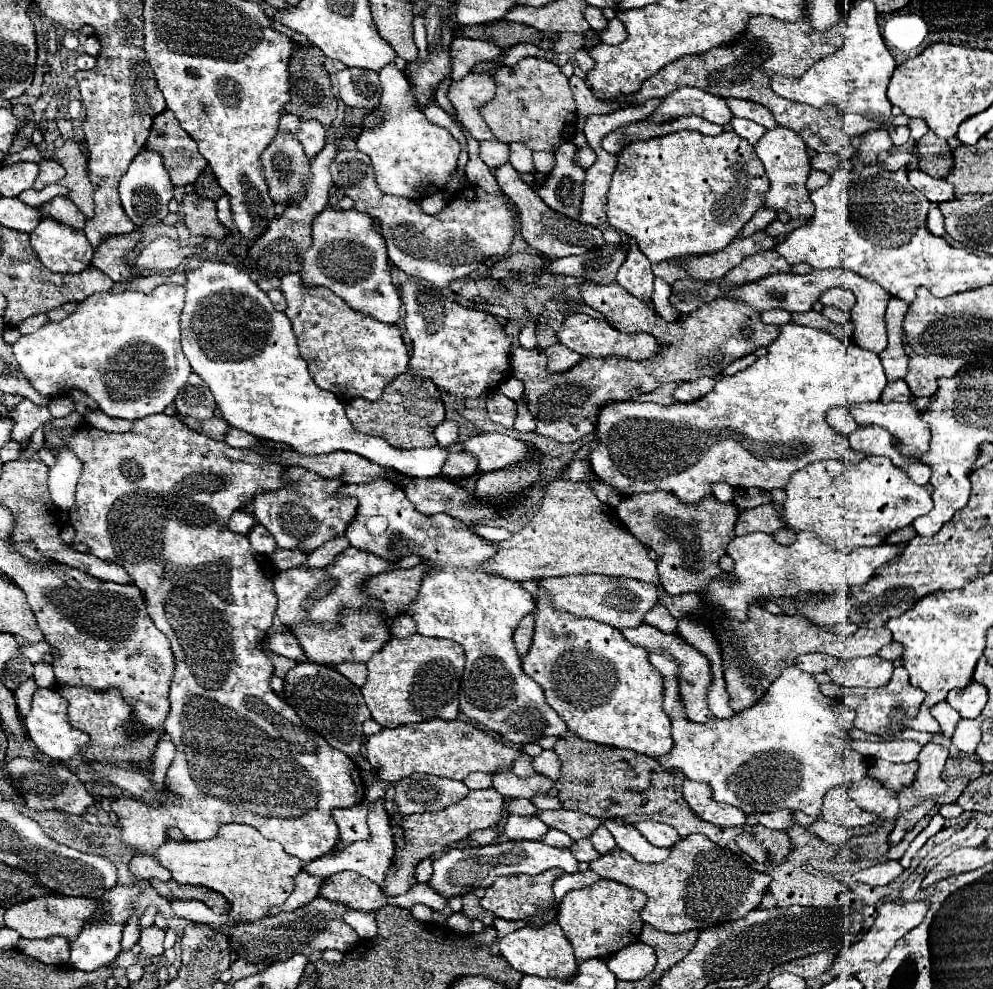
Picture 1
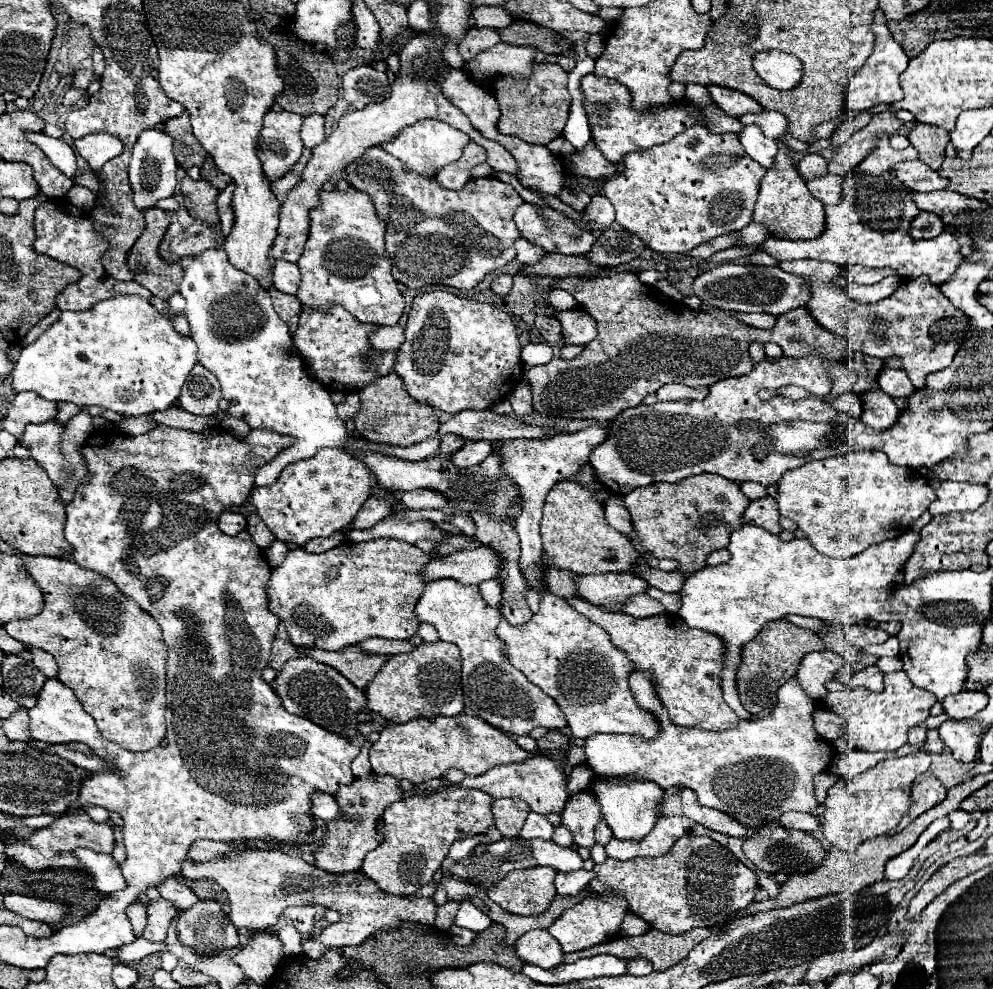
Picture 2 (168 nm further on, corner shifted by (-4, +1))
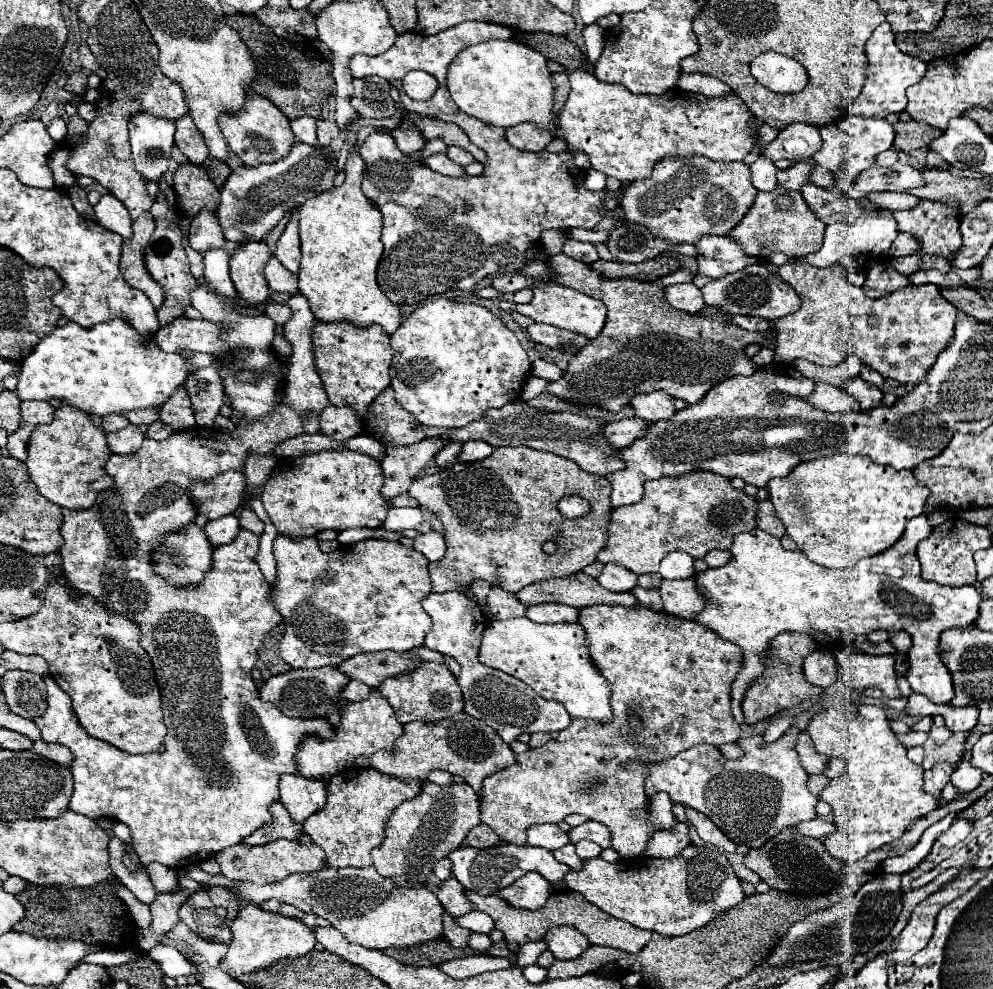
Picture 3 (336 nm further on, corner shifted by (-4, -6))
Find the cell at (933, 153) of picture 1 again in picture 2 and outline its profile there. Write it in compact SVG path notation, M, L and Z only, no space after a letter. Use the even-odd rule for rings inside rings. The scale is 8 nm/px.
M916 124L914 130L908 132L910 144L918 150L918 156L932 170L938 170L944 160L944 148L948 144L948 132L940 126Z

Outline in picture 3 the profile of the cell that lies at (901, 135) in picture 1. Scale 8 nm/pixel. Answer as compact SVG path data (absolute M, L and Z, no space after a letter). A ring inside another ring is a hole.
M890 147L888 151L884 151L884 153L878 155L876 165L880 165L880 167L892 167L896 161L898 161L898 151L894 147Z

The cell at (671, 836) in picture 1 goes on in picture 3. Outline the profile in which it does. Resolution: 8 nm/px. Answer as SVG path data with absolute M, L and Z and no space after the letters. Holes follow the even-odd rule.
M676 823L672 829L656 831L650 841L646 843L646 851L642 853L644 857L674 857L678 855L686 845L690 843L688 837L688 825L686 823Z

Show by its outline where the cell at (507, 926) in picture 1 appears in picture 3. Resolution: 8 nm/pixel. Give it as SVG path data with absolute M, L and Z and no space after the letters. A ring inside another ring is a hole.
M466 891L468 901L474 905L474 909L488 913L494 919L496 929L500 929L506 937L508 943L516 943L516 945L526 945L530 941L542 941L542 937L546 935L546 931L550 927L560 927L560 925L574 925L576 929L580 929L584 935L588 935L588 941L592 945L606 945L606 947L616 947L616 949L624 949L628 953L638 953L648 941L650 941L650 931L638 929L626 921L620 921L612 915L606 915L602 909L598 909L596 905L592 905L590 901L584 899L584 895L576 893L576 891L554 891L552 899L548 899L548 903L542 909L536 911L520 911L520 909L512 909L508 907L508 903L504 903L504 899L500 899L498 895L488 895L482 897L474 891Z

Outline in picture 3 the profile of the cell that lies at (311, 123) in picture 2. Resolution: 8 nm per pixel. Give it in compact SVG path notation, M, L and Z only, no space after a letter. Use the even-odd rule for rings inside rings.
M314 117L294 119L294 121L292 121L292 131L294 131L294 135L296 135L296 139L298 139L300 143L318 145L318 137L316 137L316 119L314 119Z

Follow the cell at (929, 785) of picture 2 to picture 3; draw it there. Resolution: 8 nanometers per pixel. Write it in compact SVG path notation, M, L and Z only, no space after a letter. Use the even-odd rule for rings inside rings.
M936 763L930 771L924 773L924 791L930 793L932 797L936 797L936 801L942 799L942 789L944 785L950 781L950 773L952 773L952 765L948 763Z

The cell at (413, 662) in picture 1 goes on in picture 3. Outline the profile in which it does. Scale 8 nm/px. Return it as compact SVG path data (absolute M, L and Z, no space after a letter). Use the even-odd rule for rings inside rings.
M420 663L420 667L416 667L414 671L386 679L378 687L378 691L384 699L388 699L402 725L410 721L434 723L462 711L462 693L456 683L456 677L452 675L446 663Z

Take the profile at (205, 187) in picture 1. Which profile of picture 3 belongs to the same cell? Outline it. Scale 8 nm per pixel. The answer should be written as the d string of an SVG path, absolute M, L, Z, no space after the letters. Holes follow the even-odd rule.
M210 159L210 163L208 163L206 171L208 171L208 175L210 175L210 181L212 181L218 189L222 189L222 187L224 187L224 183L226 183L228 175L232 173L232 171L230 171L230 167L228 167L224 161L218 161L218 159Z

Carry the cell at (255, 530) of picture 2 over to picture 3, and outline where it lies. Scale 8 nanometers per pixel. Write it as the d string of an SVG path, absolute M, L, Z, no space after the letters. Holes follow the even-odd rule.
M244 509L240 513L240 527L254 533L256 537L260 537L264 533L264 523L258 519L258 515L252 509Z

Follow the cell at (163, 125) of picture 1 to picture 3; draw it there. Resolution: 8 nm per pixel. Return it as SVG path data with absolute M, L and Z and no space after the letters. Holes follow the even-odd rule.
M184 115L180 119L176 119L176 147L180 149L182 155L186 155L186 159L194 165L202 165L208 159L208 147L202 139L202 135L198 133L194 121L190 115Z

